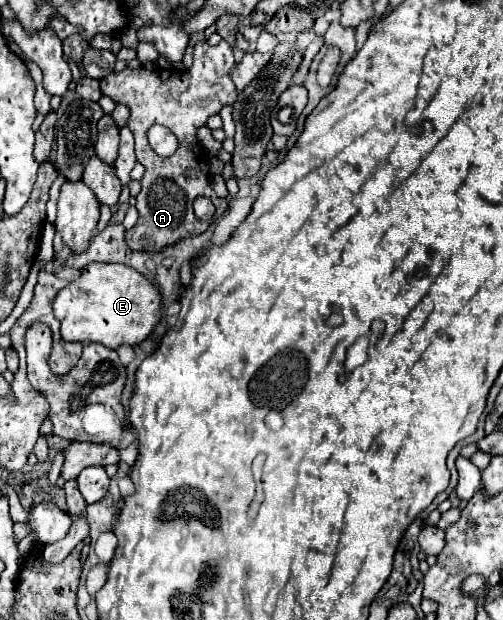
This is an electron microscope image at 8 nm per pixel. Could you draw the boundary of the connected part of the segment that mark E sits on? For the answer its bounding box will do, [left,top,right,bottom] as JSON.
[53,264,163,350]

